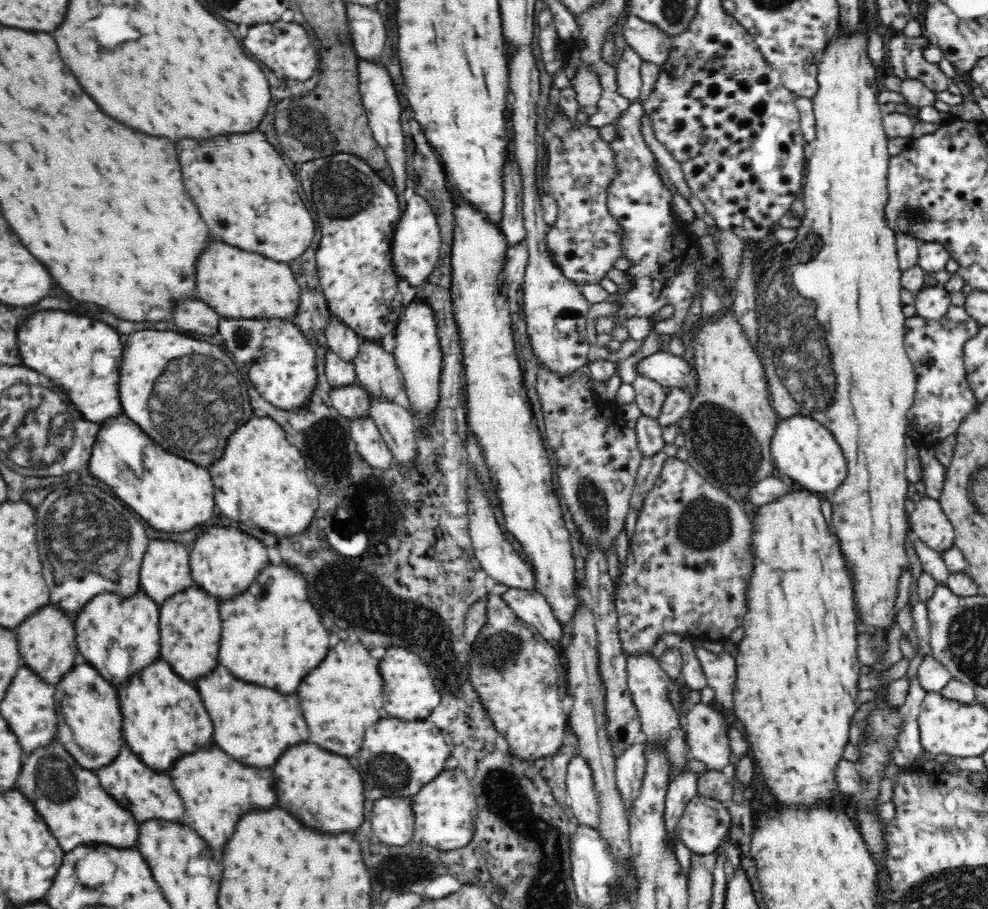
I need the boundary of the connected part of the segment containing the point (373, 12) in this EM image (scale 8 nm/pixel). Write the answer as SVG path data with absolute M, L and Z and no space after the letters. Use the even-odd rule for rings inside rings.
M346 3L347 23L359 59L380 64L381 54L386 44L384 21L376 8Z

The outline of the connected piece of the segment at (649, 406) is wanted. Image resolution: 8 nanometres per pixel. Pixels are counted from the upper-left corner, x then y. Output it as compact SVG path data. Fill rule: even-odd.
M637 376L632 385L636 393L635 402L642 415L658 421L667 398L664 385L644 376Z

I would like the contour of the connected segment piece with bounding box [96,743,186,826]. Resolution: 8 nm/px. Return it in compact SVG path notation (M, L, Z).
M126 743L120 749L120 754L117 754L108 766L99 768L96 773L104 792L115 798L118 805L126 808L139 825L158 818L176 820L176 824L184 825L185 808L172 780L167 774L156 773L144 765Z

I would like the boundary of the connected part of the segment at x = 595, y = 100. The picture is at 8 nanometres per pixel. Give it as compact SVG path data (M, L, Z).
M581 65L571 82L576 92L575 100L578 103L578 112L584 112L588 117L596 114L599 111L602 92L598 77Z

